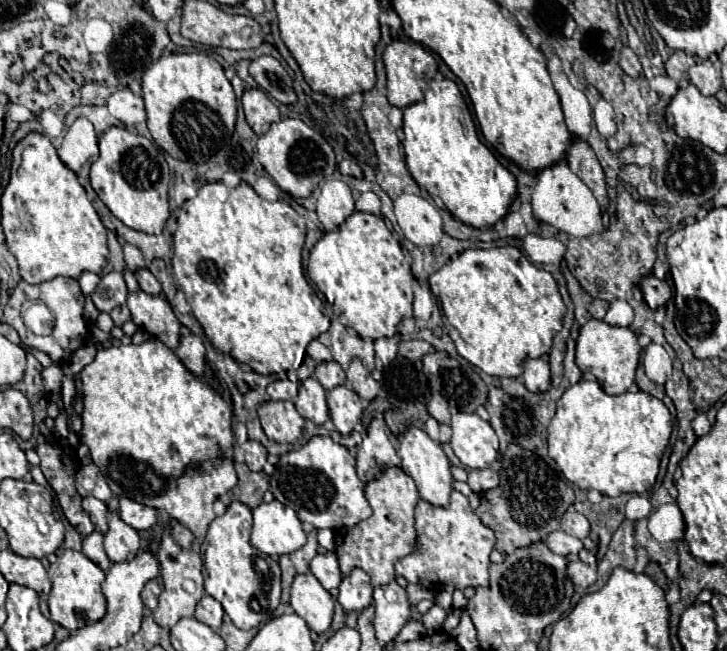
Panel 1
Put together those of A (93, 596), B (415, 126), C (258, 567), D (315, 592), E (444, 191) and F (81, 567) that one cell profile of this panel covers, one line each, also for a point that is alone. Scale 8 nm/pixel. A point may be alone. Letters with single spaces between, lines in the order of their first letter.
A F
B E
C
D

